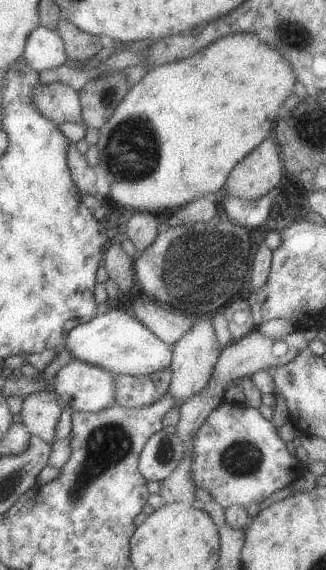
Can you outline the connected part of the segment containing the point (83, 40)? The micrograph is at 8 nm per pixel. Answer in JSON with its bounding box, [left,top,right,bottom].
[57,17,104,62]

